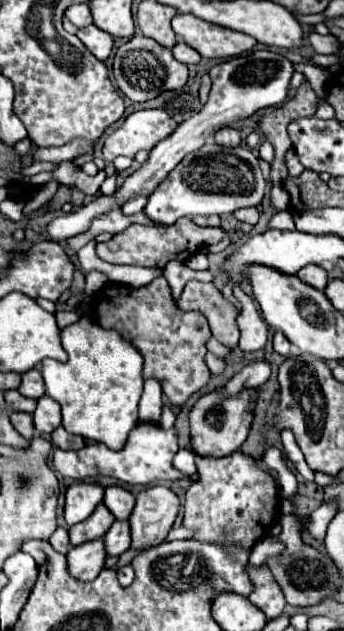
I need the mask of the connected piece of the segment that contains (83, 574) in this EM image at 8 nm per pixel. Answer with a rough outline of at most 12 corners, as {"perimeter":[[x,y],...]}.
{"perimeter":[[100,539],[70,547],[68,571],[78,581],[104,569]]}

